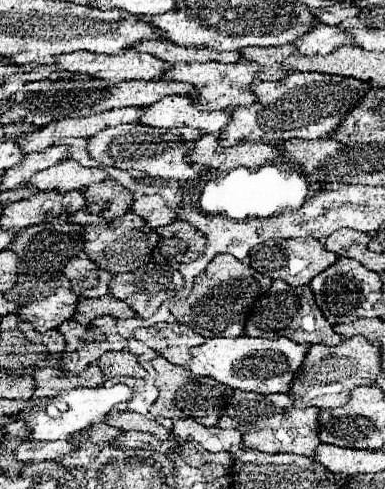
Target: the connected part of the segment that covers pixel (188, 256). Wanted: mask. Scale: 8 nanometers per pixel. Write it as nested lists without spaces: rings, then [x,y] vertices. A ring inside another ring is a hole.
[[[177,219],[155,231],[161,235],[161,249],[169,251],[169,257],[181,257],[181,261],[191,263],[205,255],[207,237],[203,237],[203,233],[188,222]],[[177,237],[179,237],[181,249],[173,249],[173,247],[177,247],[175,245]]]

